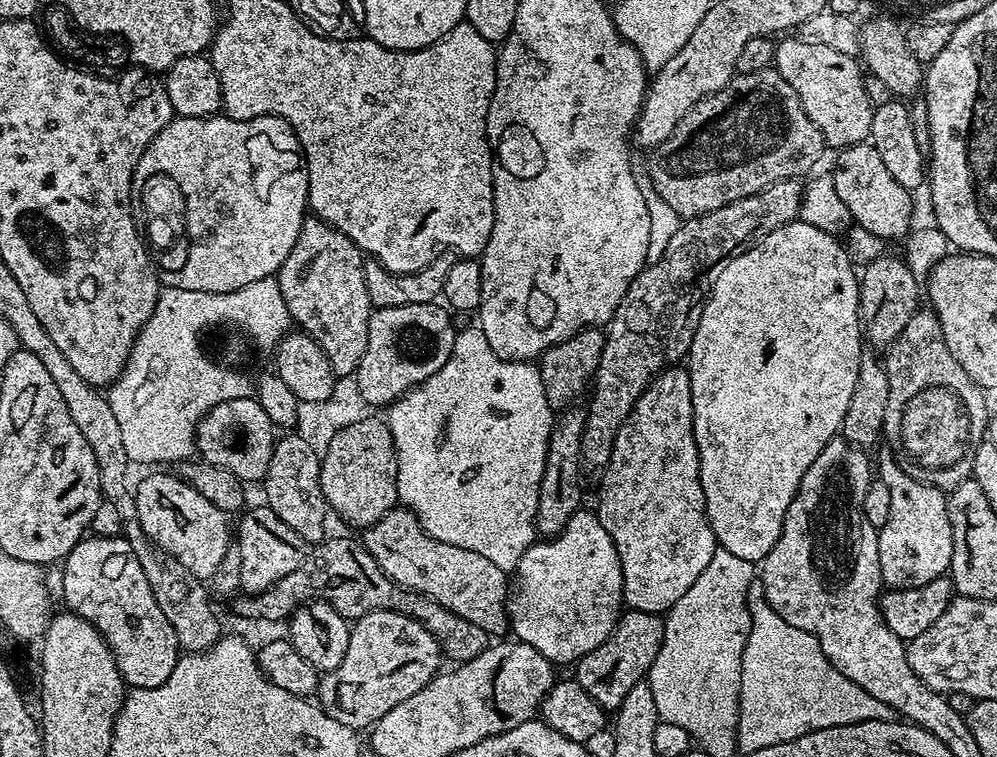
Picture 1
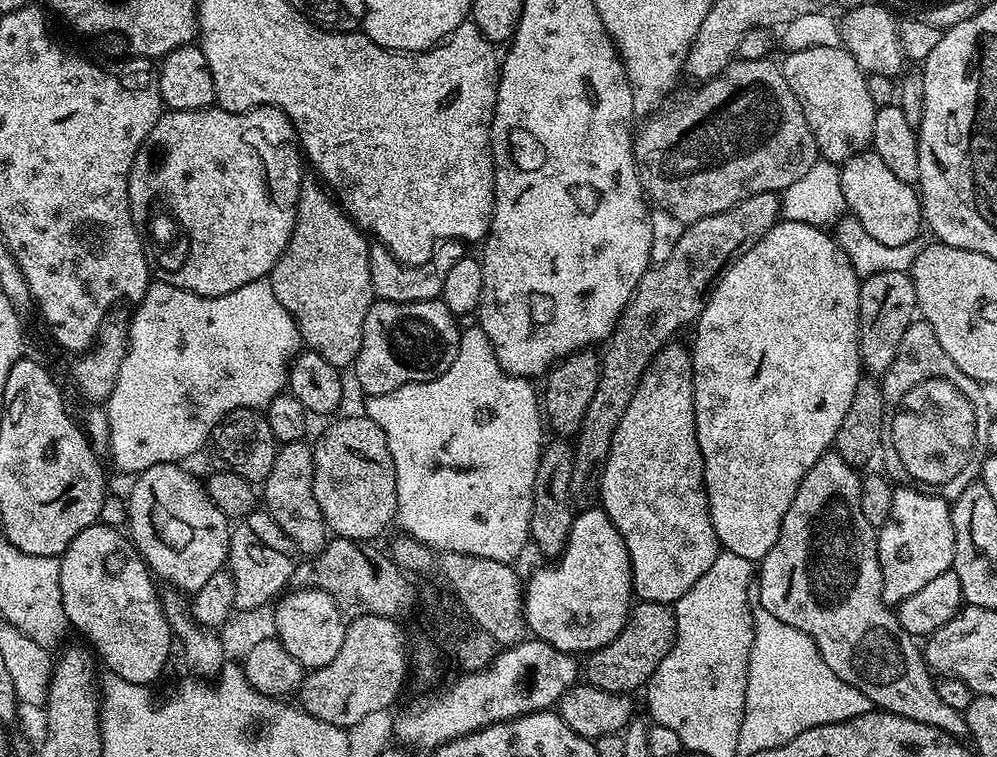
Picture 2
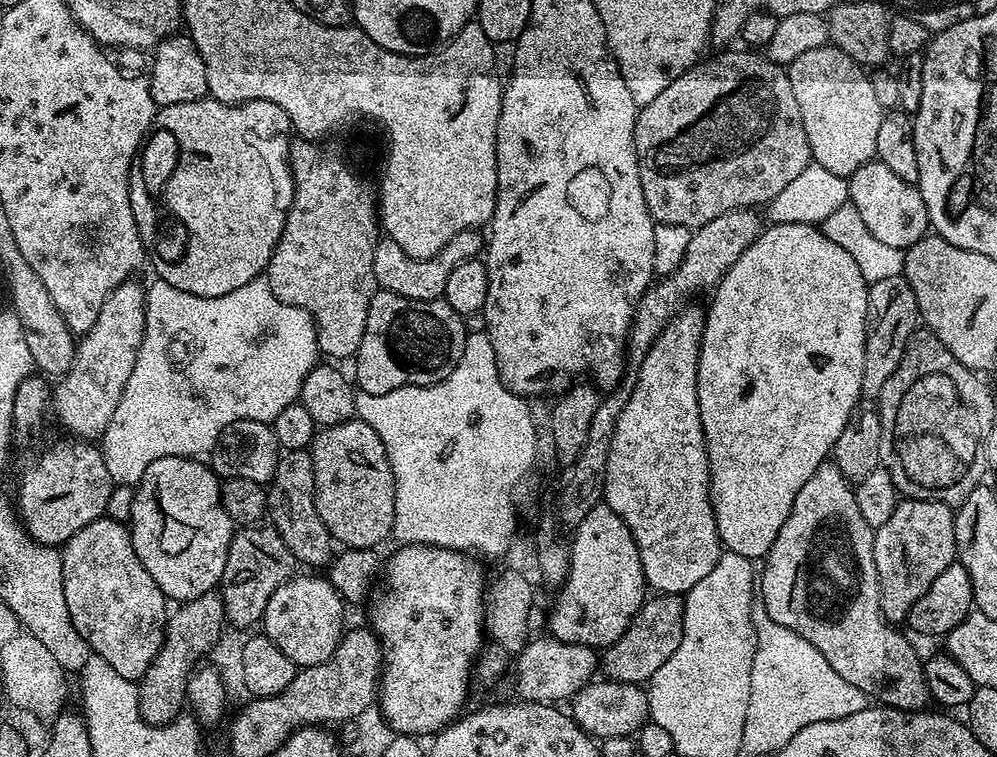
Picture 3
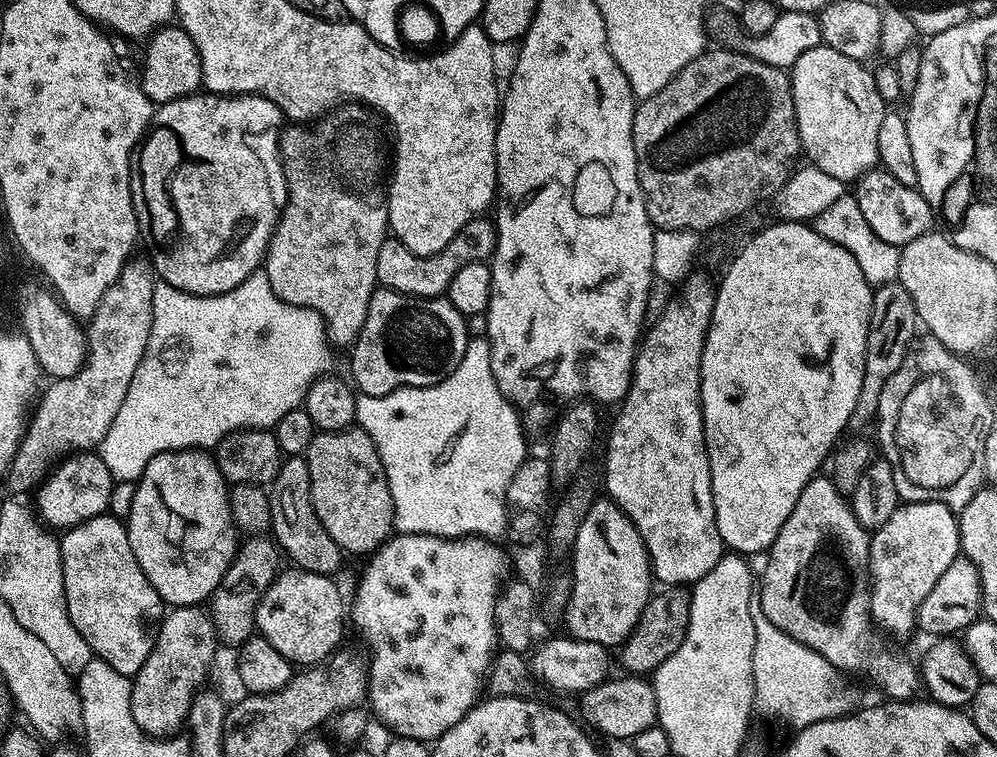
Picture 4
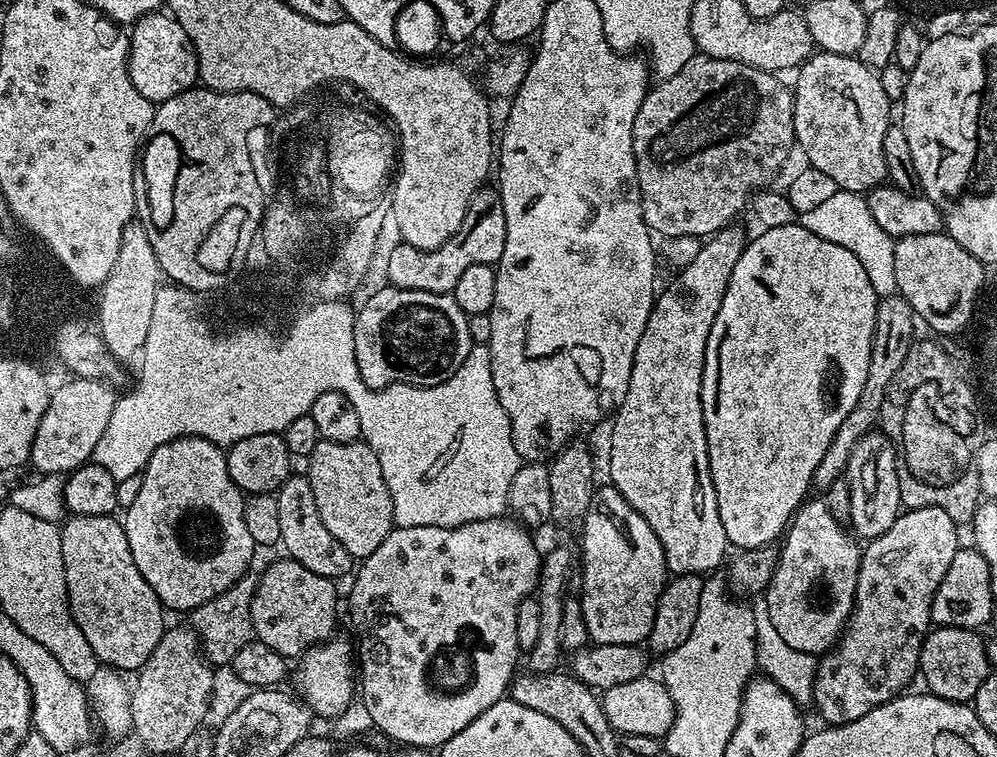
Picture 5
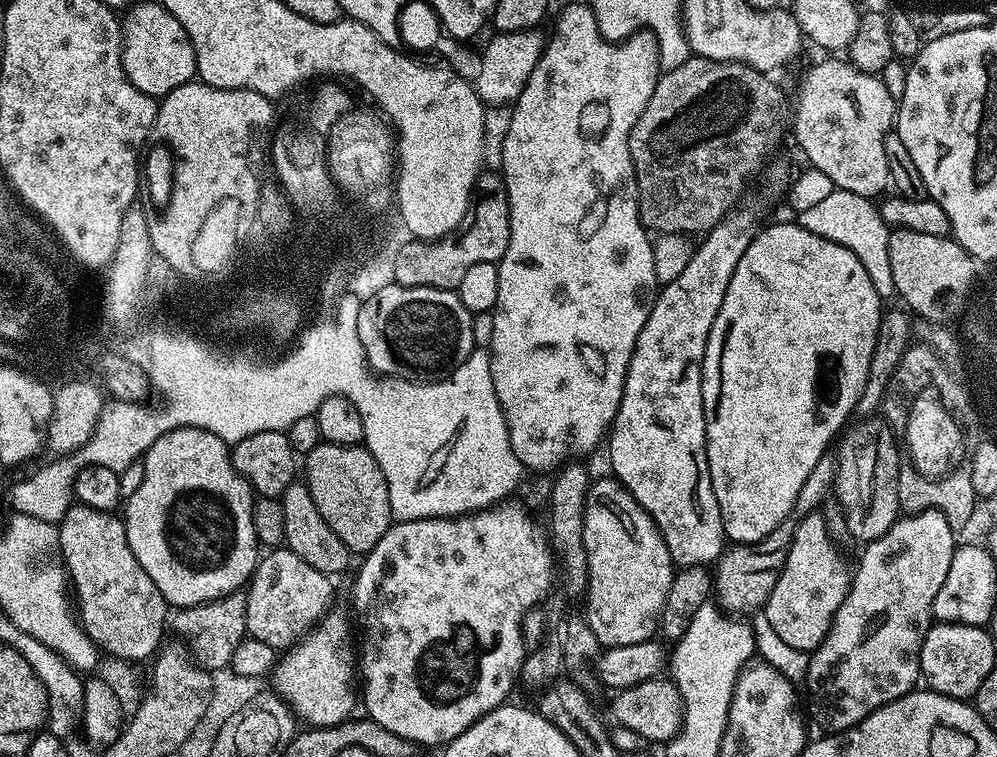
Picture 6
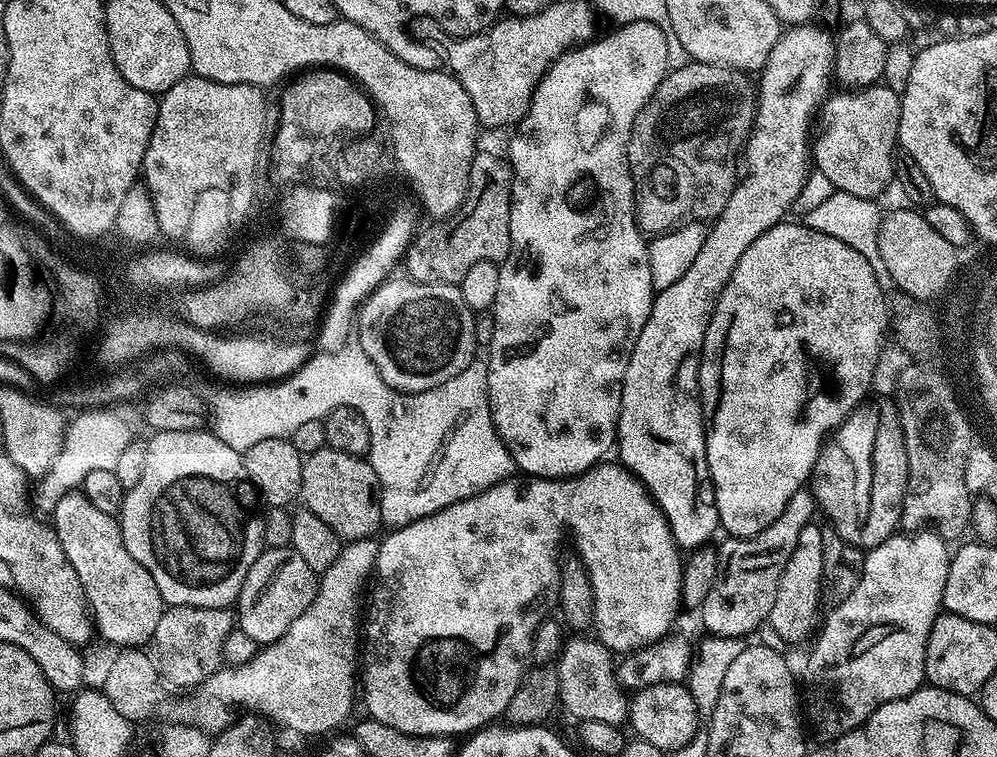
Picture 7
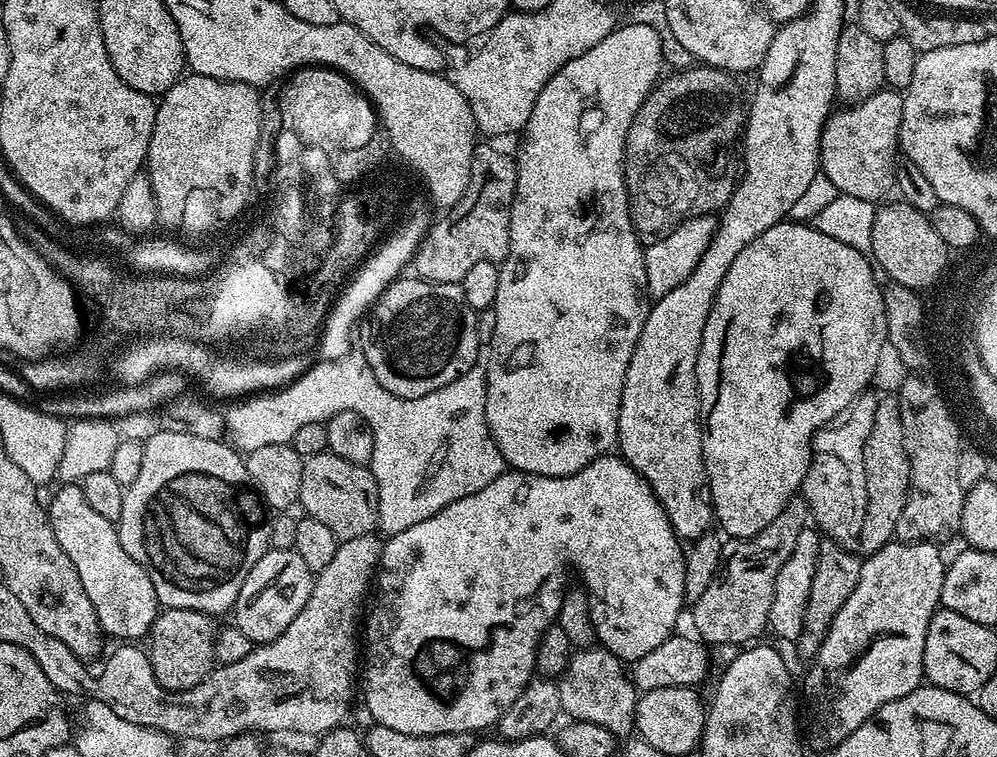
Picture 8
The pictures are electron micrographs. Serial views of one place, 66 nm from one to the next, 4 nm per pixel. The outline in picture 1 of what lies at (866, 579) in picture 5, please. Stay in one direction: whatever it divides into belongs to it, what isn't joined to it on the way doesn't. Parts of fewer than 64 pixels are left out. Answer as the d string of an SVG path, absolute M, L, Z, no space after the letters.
M885 458L878 464L878 478L890 490L890 518L878 532L878 562L880 579L889 589L917 588L934 582L951 569L954 542L948 517L948 498L941 489L918 482L898 466L898 462Z

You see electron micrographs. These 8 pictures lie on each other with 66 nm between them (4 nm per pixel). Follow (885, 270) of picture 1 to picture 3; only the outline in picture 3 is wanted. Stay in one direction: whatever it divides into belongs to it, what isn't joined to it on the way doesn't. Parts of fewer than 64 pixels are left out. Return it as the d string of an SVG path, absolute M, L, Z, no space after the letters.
M903 275L874 281L868 286L868 305L866 306L866 358L862 366L862 396L865 401L875 401L879 397L882 386L894 370L898 370L898 362L902 362L902 354L906 346L917 335L920 307L914 298L914 290Z

